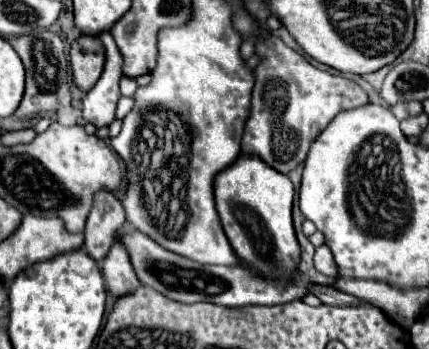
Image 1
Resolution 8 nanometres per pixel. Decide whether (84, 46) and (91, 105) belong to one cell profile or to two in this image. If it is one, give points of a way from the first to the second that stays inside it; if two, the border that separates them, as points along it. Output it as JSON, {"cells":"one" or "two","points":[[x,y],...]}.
{"cells":"two","points":[[82,94],[89,92],[94,87],[94,84],[98,82],[104,71],[106,49],[98,37]]}

